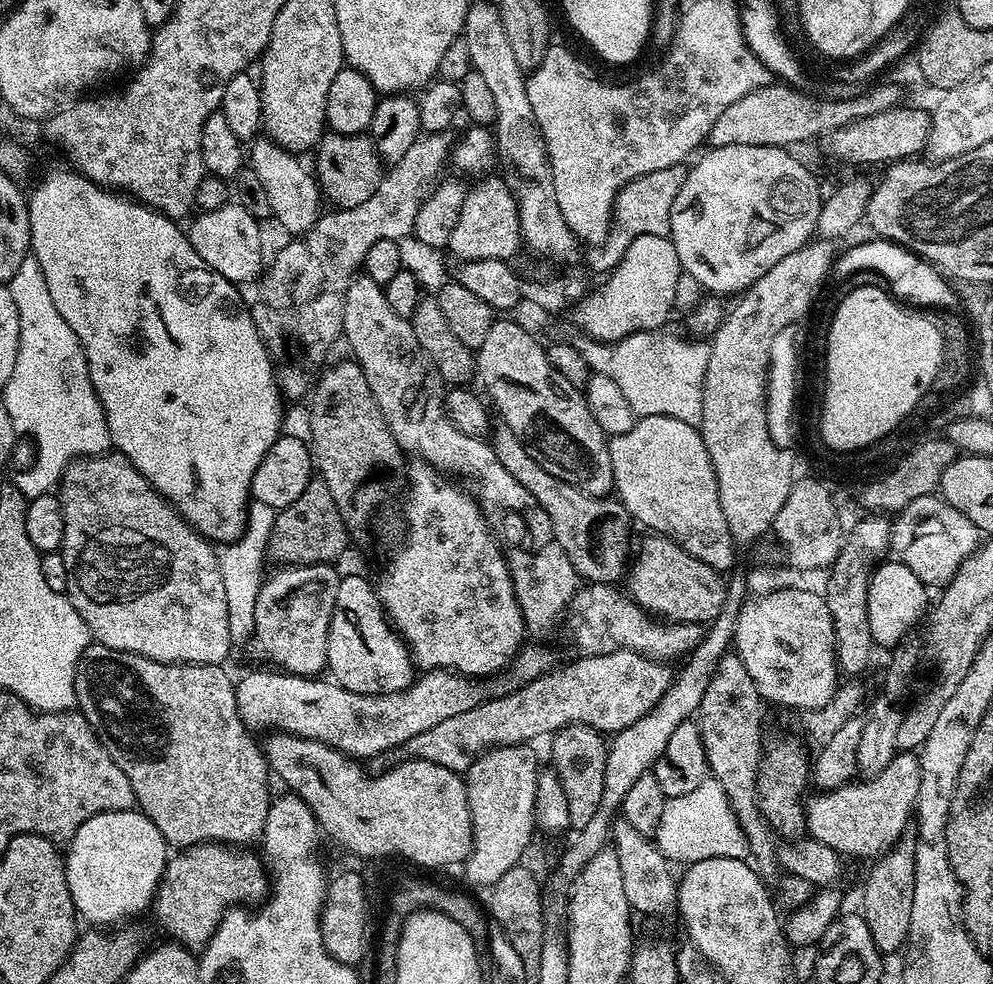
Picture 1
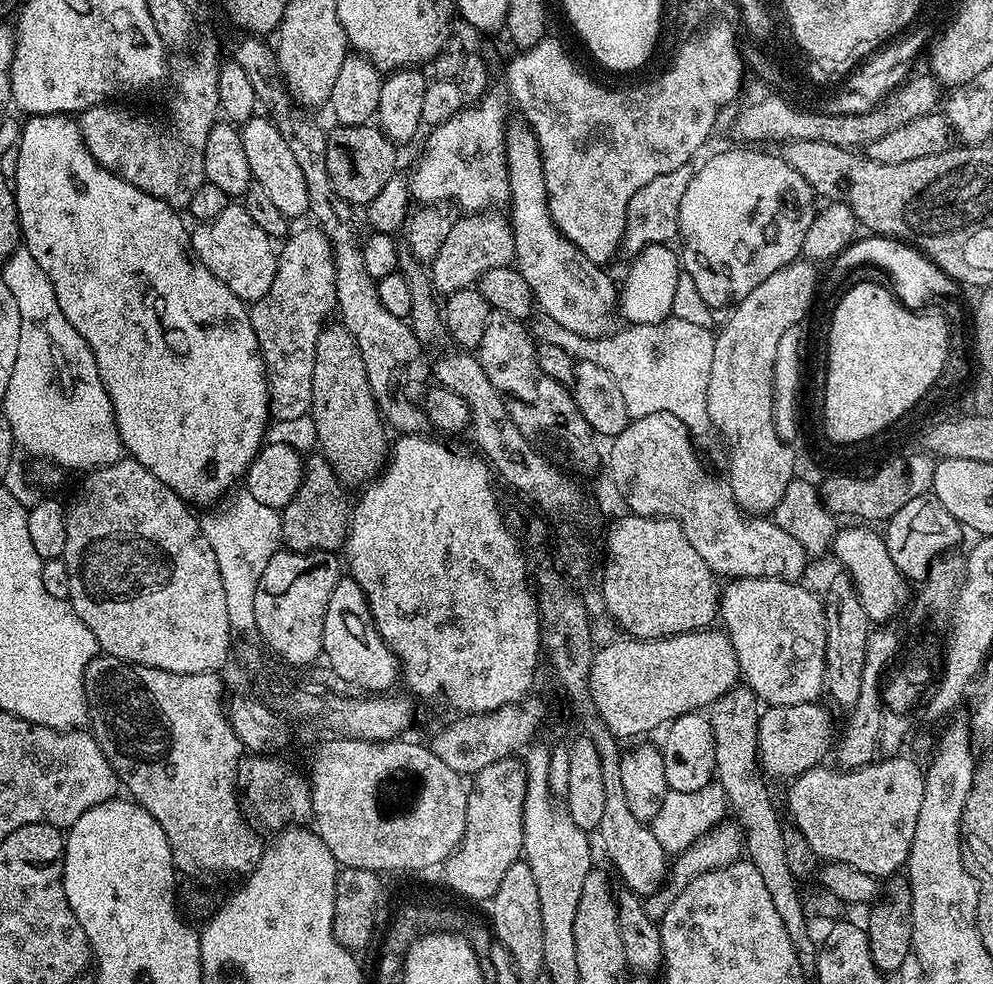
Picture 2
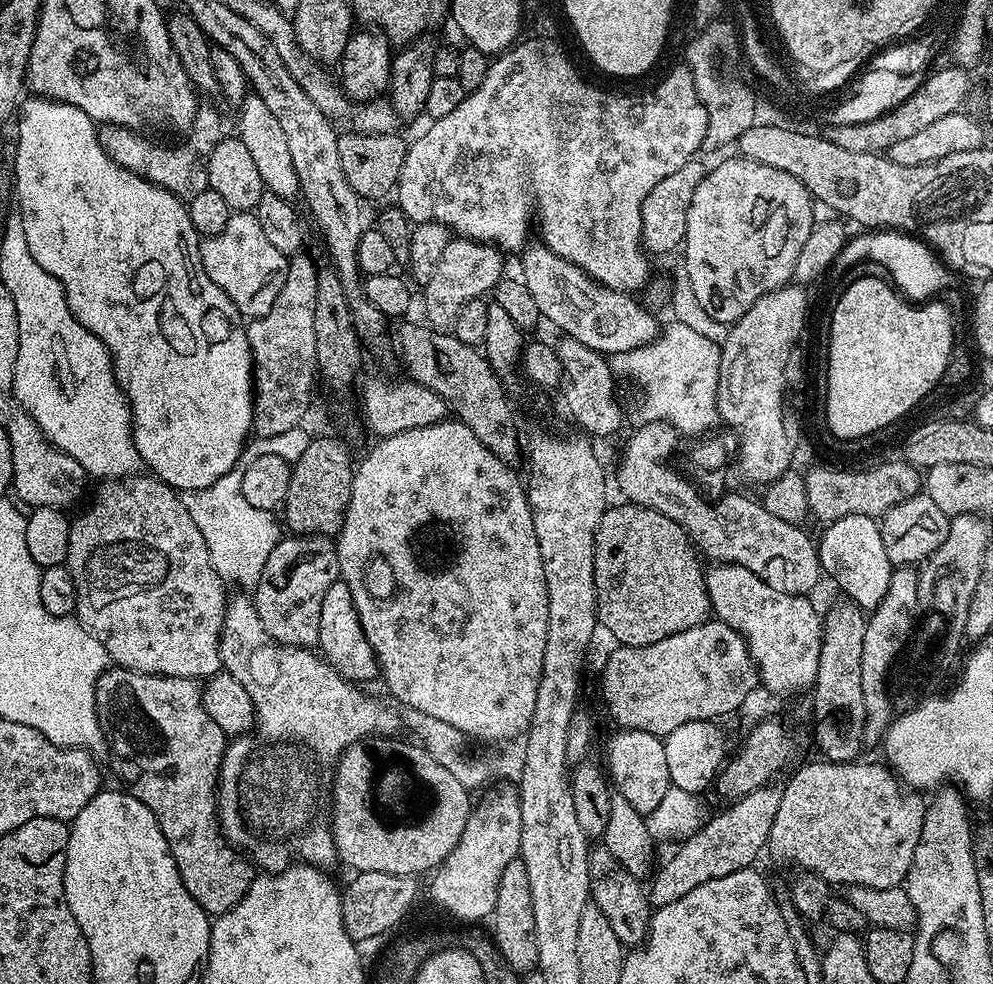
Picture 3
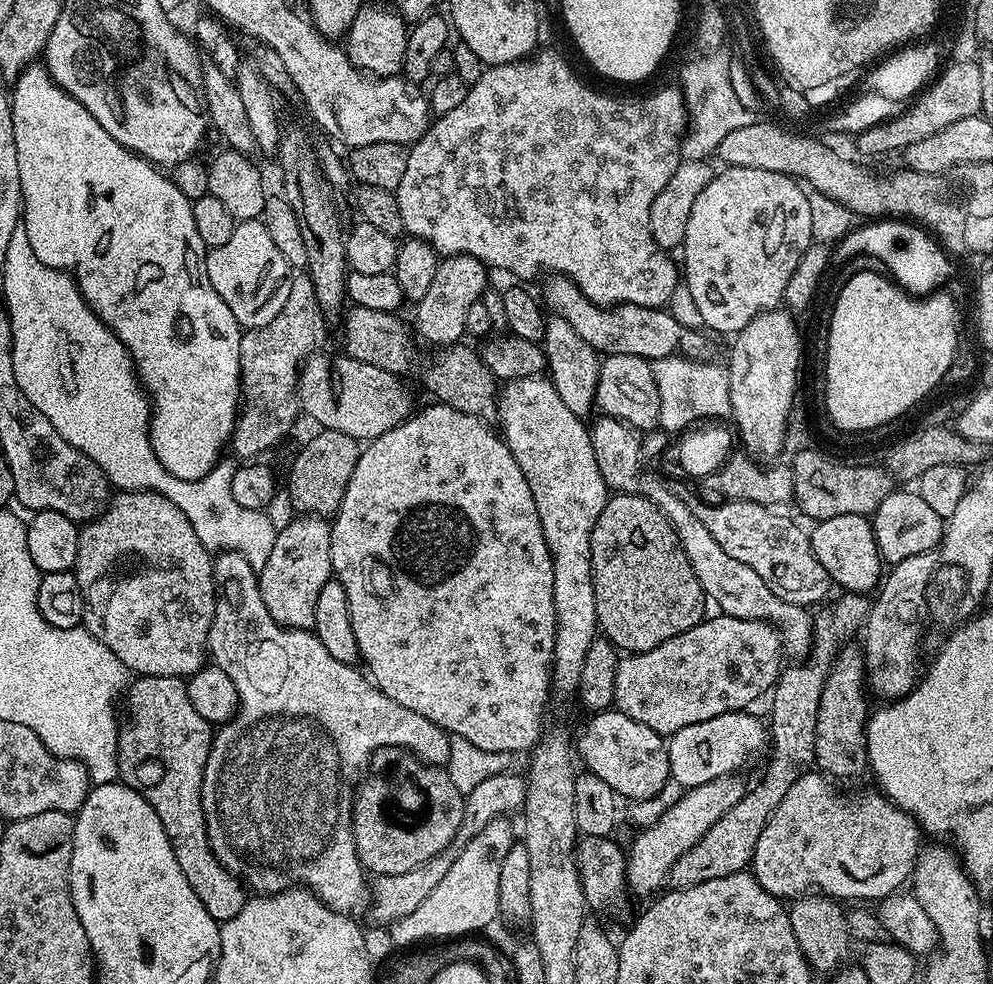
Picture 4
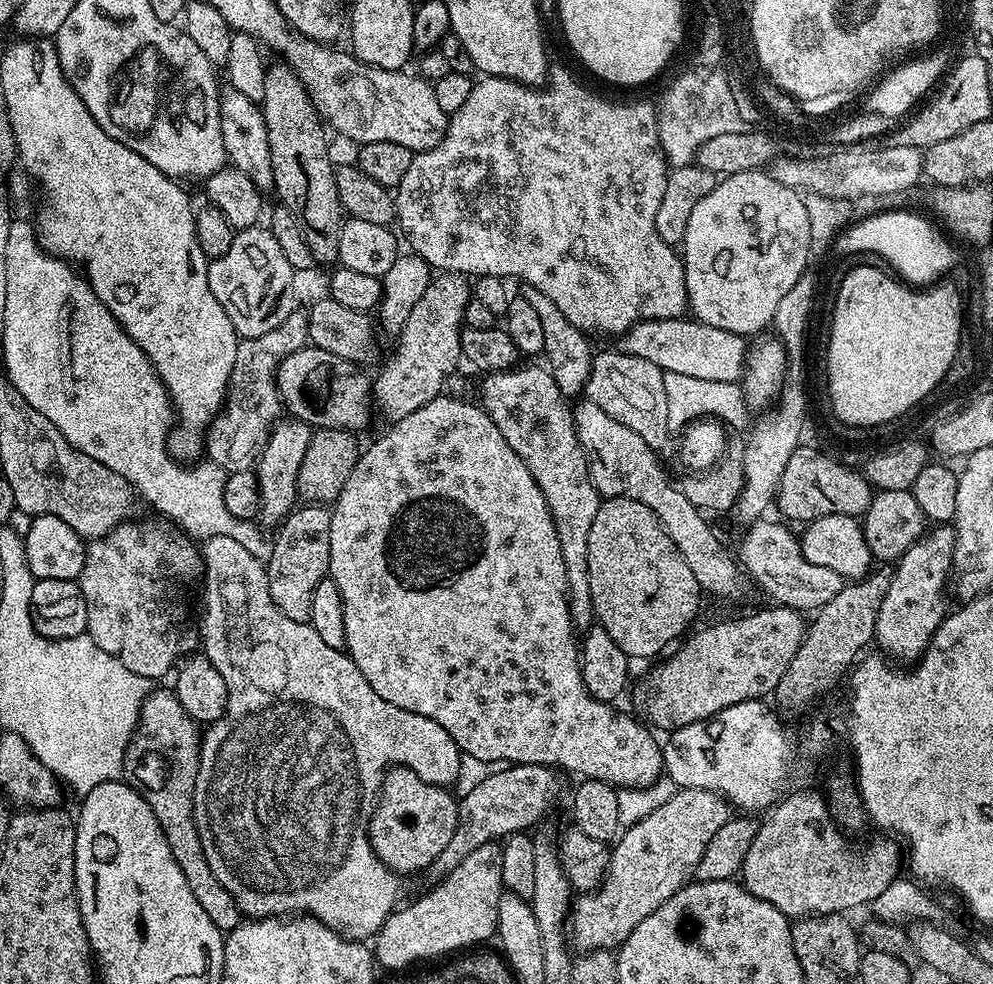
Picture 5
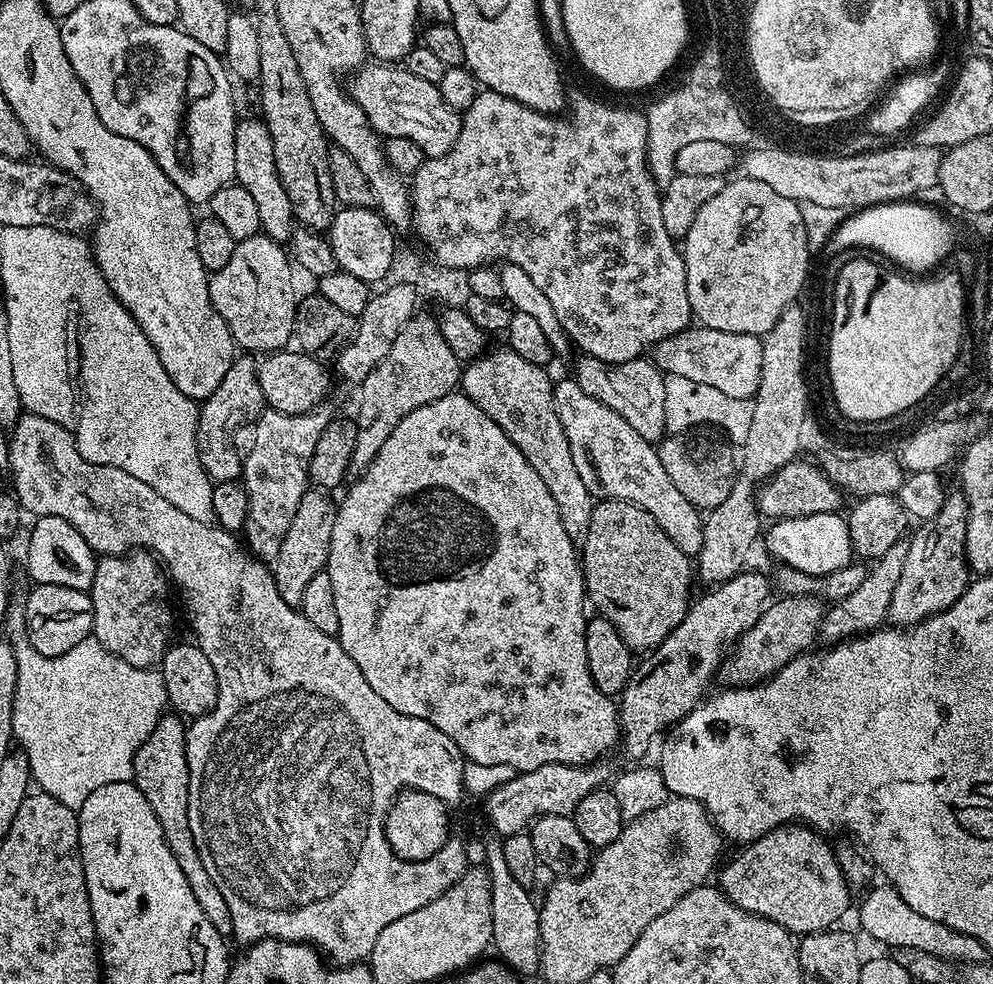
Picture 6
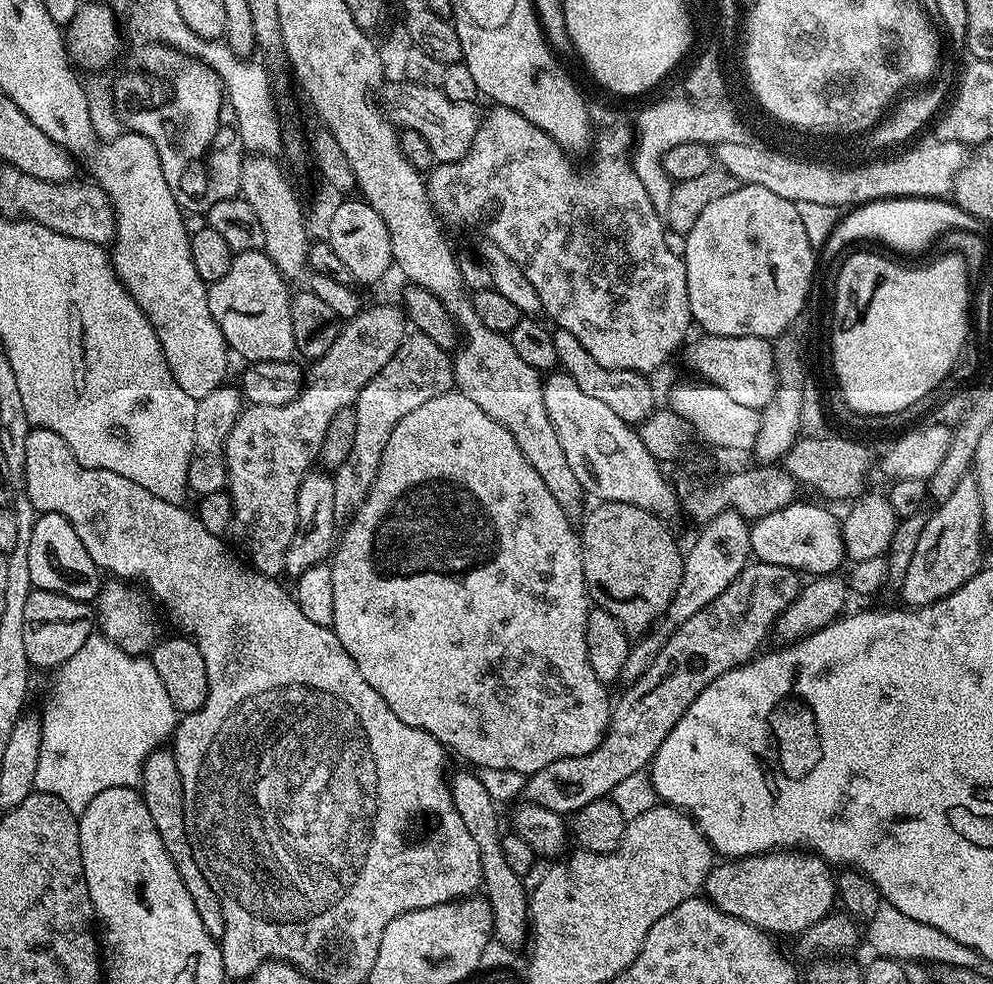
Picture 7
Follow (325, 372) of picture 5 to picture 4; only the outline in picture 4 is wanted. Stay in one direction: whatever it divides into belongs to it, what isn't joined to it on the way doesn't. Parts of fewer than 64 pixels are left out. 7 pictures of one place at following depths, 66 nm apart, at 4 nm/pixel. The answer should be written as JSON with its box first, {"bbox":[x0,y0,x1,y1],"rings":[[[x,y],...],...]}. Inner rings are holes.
{"bbox":[296,350,414,442],"rings":[[[321,350],[313,351],[312,355],[300,365],[300,380],[296,384],[296,397],[300,399],[300,410],[301,413],[306,417],[309,416],[314,423],[320,424],[321,429],[329,428],[330,430],[338,430],[338,434],[350,434],[350,438],[361,442],[367,442],[378,438],[382,434],[386,434],[386,430],[394,430],[394,426],[398,426],[402,421],[408,419],[409,416],[413,415],[414,407],[412,408],[412,396],[408,392],[404,392],[404,384],[399,375],[394,372],[387,372],[382,370],[378,366],[370,366],[370,362],[358,362],[354,358],[345,356],[343,354],[337,354],[337,356],[331,356],[328,352],[320,352]]]}

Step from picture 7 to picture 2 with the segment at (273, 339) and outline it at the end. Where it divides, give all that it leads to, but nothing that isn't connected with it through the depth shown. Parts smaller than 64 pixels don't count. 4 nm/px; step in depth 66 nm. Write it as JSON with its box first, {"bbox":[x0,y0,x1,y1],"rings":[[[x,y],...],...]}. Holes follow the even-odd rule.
{"bbox":[190,202,278,300],"rings":[[[229,202],[218,218],[197,223],[195,227],[190,232],[192,249],[202,266],[206,266],[218,282],[230,286],[239,300],[263,300],[274,282],[278,252],[275,247],[272,249],[273,237],[268,236],[266,230],[261,230],[250,214],[246,214],[243,203]]]}

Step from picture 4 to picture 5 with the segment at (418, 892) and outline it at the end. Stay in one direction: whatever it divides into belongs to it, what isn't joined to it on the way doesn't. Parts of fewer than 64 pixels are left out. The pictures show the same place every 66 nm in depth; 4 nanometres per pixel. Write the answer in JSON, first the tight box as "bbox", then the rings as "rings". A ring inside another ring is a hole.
{"bbox":[426,764,561,883],"rings":[[[515,764],[505,766],[502,771],[497,772],[493,775],[493,777],[486,778],[485,781],[481,783],[481,785],[474,786],[473,790],[464,796],[461,796],[459,799],[459,818],[458,818],[458,826],[455,827],[454,835],[450,838],[450,843],[442,850],[441,854],[438,854],[436,858],[434,858],[434,862],[431,863],[430,867],[426,870],[426,876],[429,876],[429,881],[433,883],[439,883],[441,880],[444,880],[449,874],[451,874],[455,867],[459,865],[466,858],[466,855],[472,854],[474,850],[482,845],[486,845],[489,843],[493,843],[494,841],[506,838],[512,835],[515,832],[527,831],[531,829],[530,826],[534,825],[544,814],[544,812],[548,812],[552,808],[552,803],[555,802],[556,799],[560,796],[560,776],[561,773],[557,771],[555,767],[549,766],[547,764]]]}

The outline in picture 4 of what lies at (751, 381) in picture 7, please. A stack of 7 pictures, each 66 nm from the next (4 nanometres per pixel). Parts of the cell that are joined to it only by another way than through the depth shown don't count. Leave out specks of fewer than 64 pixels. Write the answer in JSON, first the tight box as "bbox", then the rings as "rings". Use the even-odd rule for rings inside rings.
{"bbox":[542,275,708,362],"rings":[[[549,275],[544,284],[542,304],[551,315],[566,318],[575,332],[598,354],[604,356],[617,356],[630,354],[641,356],[649,362],[666,359],[667,356],[679,354],[682,357],[704,358],[707,357],[708,340],[703,336],[703,331],[695,332],[684,324],[679,324],[674,317],[664,308],[643,308],[633,304],[618,304],[612,307],[601,306],[590,302],[574,286],[572,280],[565,276]]]}

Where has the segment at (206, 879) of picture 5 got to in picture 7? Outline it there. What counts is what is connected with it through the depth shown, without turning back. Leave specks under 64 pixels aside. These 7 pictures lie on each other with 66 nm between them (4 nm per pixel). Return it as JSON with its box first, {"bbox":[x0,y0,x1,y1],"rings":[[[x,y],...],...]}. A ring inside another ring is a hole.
{"bbox":[142,750,226,942],"rings":[[[157,750],[146,758],[142,795],[146,802],[146,810],[150,810],[150,818],[154,818],[154,826],[158,830],[158,835],[162,837],[162,846],[166,846],[166,854],[170,854],[186,890],[190,890],[190,898],[194,898],[194,910],[198,910],[198,918],[202,918],[206,934],[210,934],[219,942],[222,934],[226,934],[226,914],[222,914],[222,902],[218,894],[214,894],[214,886],[206,882],[206,874],[202,874],[198,858],[194,858],[194,850],[186,834],[182,778],[178,774],[178,762],[172,751]]]}

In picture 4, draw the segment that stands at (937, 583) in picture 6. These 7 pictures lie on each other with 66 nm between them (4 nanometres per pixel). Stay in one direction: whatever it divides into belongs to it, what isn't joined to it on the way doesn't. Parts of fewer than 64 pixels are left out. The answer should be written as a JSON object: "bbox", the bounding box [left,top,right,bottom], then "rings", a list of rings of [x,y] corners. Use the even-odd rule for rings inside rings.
{"bbox":[862,551,937,702],"rings":[[[935,551],[902,558],[902,562],[891,565],[889,572],[892,573],[883,577],[872,600],[872,609],[862,629],[862,655],[867,683],[871,691],[873,688],[881,696],[881,701],[891,702],[906,696],[917,683],[916,663],[920,660],[920,635],[924,632],[924,620],[928,616],[926,590],[936,573],[937,563]]]}

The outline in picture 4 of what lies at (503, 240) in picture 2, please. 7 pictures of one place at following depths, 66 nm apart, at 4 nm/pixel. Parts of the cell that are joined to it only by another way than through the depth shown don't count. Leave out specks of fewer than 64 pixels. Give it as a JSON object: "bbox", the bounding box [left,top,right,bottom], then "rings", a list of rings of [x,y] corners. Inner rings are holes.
{"bbox":[414,256,489,346],"rings":[[[450,256],[441,259],[436,265],[434,282],[426,289],[426,294],[415,301],[416,324],[414,332],[421,341],[435,346],[451,346],[465,335],[466,314],[474,302],[481,300],[485,289],[489,287],[489,269],[473,256]]]}

